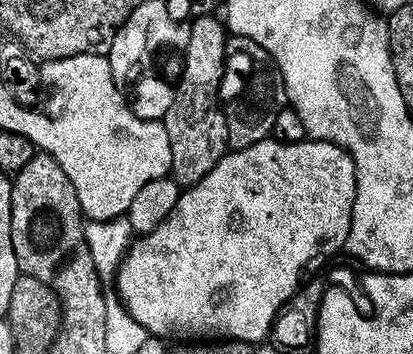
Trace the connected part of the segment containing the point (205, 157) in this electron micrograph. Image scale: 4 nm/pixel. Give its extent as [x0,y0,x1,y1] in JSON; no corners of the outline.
[163,18,230,188]

